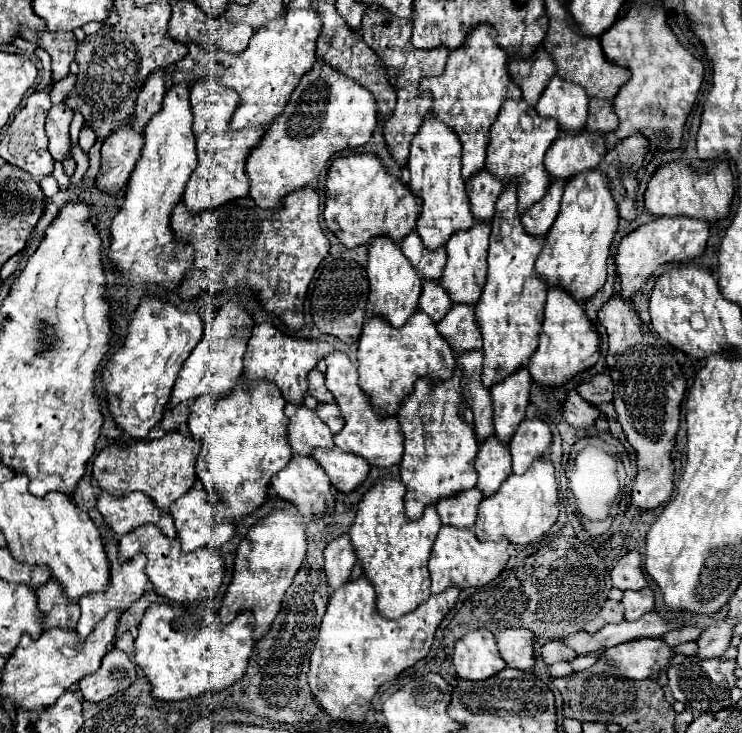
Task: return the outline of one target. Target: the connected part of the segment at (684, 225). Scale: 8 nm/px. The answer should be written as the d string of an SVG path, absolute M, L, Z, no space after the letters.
M654 217L650 223L638 227L630 235L626 235L616 253L616 267L620 273L620 293L626 299L632 299L636 291L640 291L646 283L646 277L656 271L658 265L664 263L686 263L698 257L708 241L710 223L700 217Z

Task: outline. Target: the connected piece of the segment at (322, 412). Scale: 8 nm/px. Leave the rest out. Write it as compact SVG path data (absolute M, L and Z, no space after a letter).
M318 403L316 413L330 427L332 433L338 433L344 427L344 419L342 419L340 409L338 409L336 403Z

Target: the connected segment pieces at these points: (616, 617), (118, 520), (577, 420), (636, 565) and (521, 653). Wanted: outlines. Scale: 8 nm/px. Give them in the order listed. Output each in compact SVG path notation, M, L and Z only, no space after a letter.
M606 601L604 607L596 613L596 617L594 617L590 623L586 623L584 629L586 629L588 633L594 633L594 631L602 629L606 623L620 623L620 621L624 619L624 608L620 601L616 602L618 603Z
M100 491L98 511L118 537L146 523L154 523L162 529L164 535L176 537L172 515L168 511L160 511L160 507L156 507L148 495L142 495L142 491L130 491L128 495L120 497L108 495L108 491Z
M570 389L566 395L566 401L562 403L562 419L570 423L572 427L582 429L582 427L592 425L596 417L598 417L598 411L594 409L594 405L582 399L576 389Z
M630 551L624 555L610 573L612 585L626 591L626 589L642 589L646 587L646 579L640 569L640 555L636 551Z
M504 629L495 634L495 639L508 667L530 671L534 665L534 637L526 629Z

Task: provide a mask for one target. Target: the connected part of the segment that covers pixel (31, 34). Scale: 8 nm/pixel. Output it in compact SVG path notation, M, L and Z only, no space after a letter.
M28 27L22 29L22 37L44 47L52 57L52 79L58 81L70 73L68 65L76 53L76 37L72 31L30 31Z

